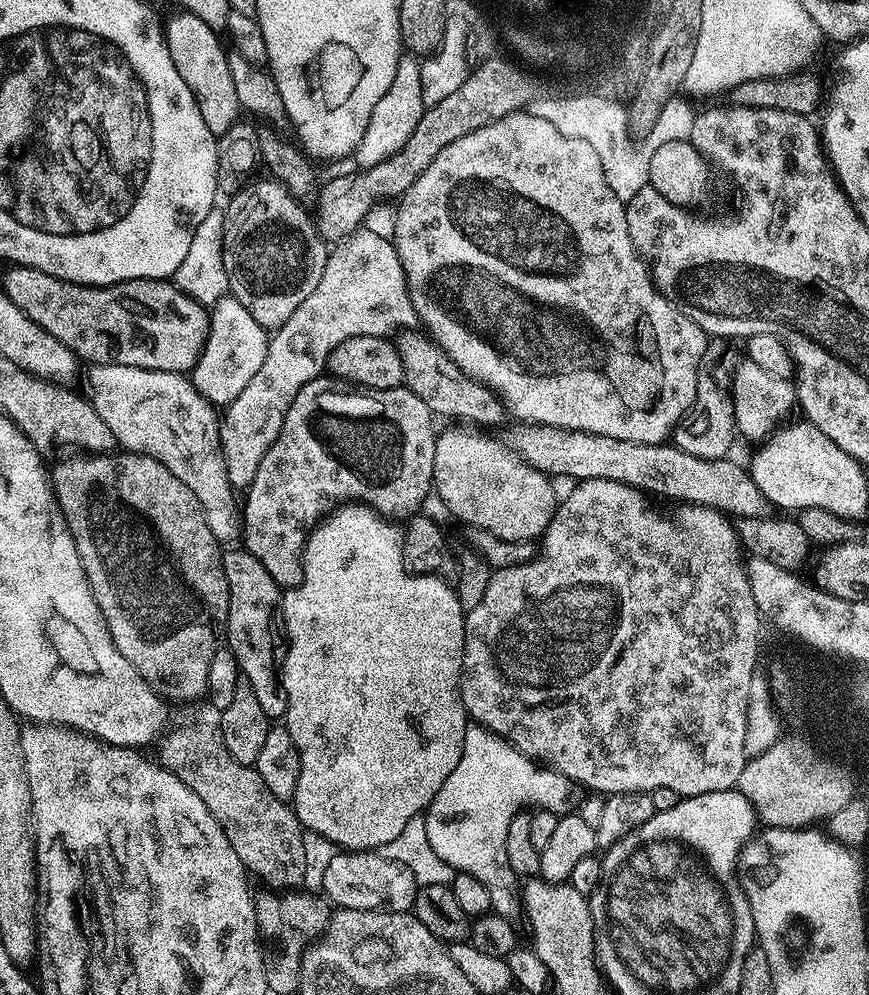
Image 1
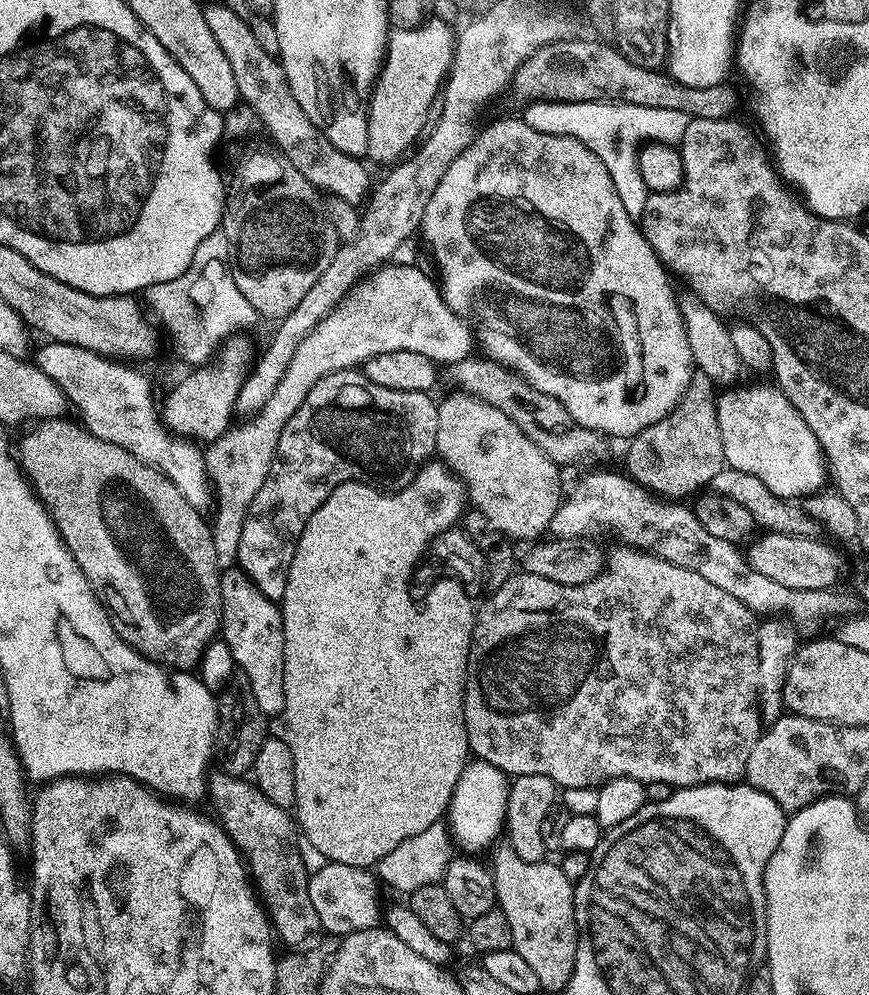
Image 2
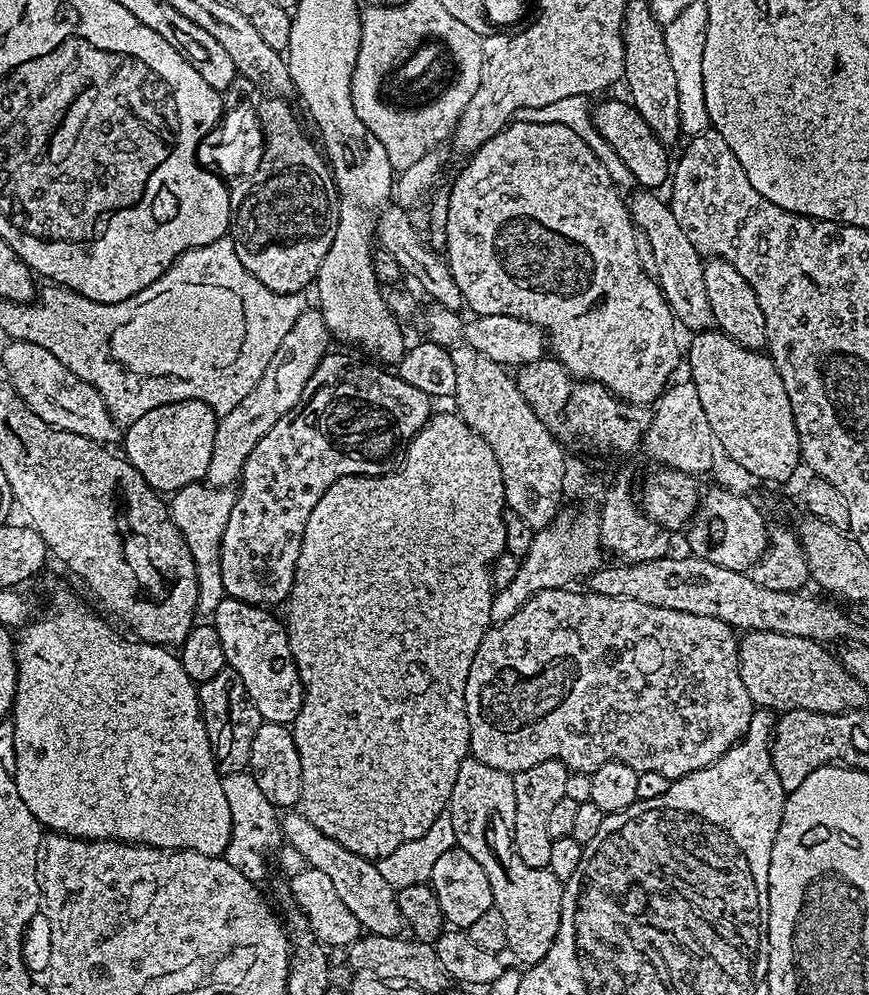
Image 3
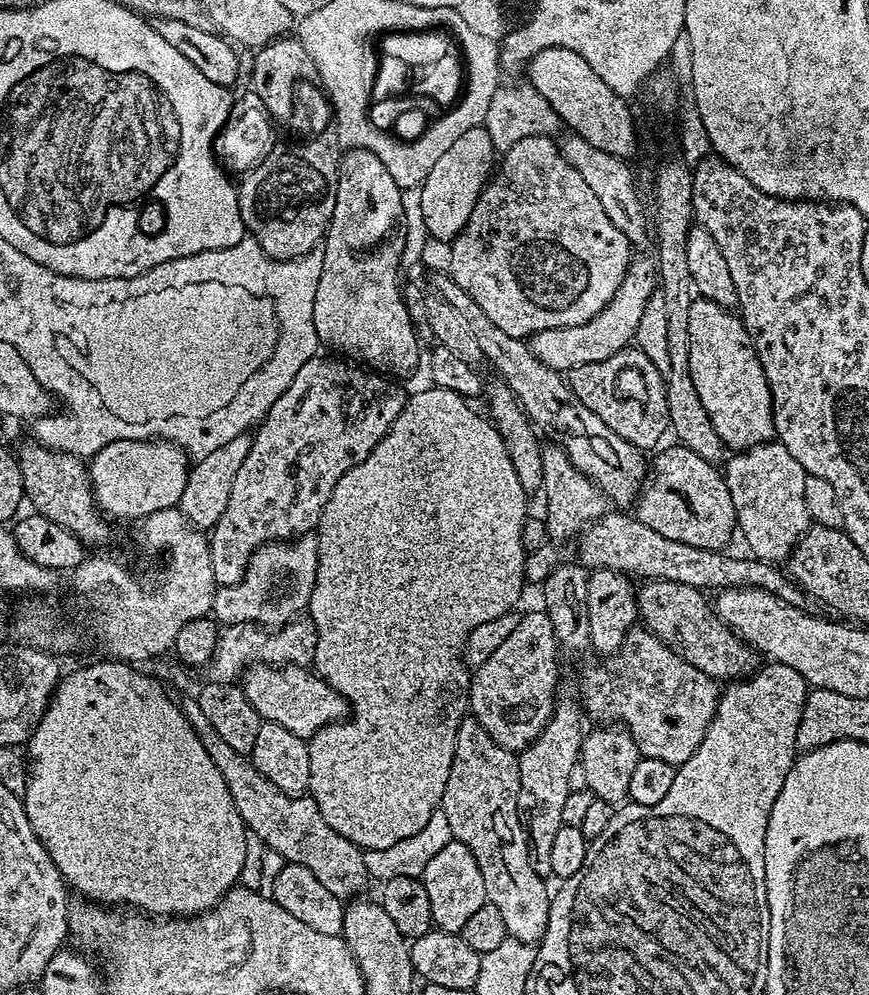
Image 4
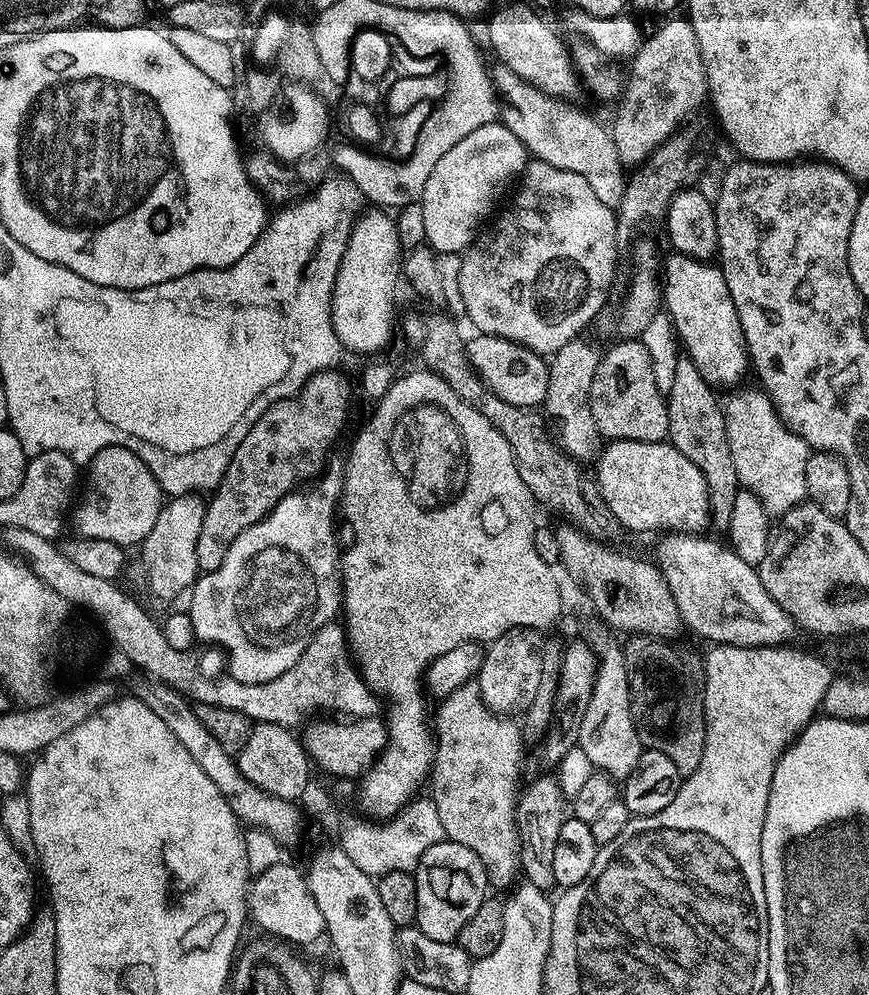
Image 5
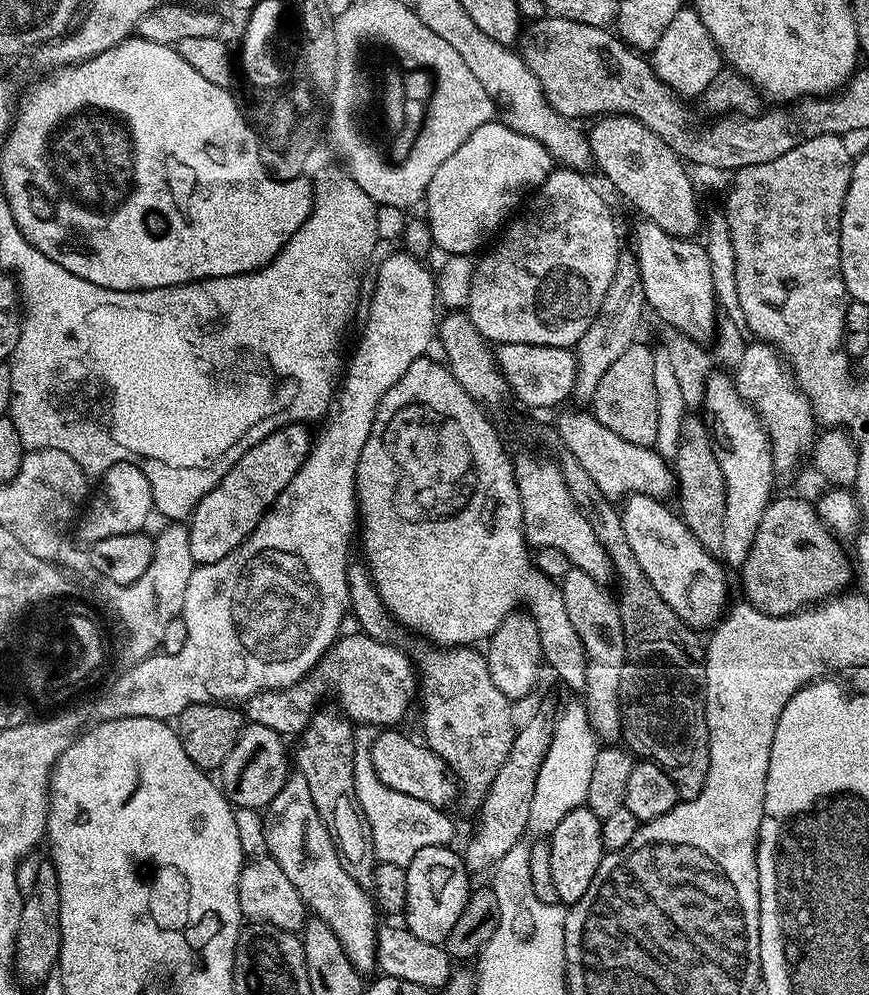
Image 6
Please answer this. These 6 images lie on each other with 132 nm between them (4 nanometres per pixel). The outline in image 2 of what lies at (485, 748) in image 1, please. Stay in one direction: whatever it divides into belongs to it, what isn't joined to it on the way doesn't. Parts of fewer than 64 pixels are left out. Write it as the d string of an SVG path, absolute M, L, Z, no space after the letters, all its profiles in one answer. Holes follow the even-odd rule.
M473 759L464 765L458 778L458 786L448 804L446 823L465 853L480 854L480 851L491 849L501 839L505 831L506 802L508 801L509 777L502 770L490 766L485 760Z

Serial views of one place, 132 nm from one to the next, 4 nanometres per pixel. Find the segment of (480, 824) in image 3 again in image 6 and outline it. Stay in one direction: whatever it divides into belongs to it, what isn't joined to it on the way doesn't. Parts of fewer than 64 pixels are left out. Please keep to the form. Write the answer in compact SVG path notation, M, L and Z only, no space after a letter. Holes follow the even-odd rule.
M420 642L411 659L418 669L418 692L424 696L424 736L423 743L434 754L438 754L446 762L446 766L458 781L462 793L462 804L472 810L479 809L484 796L494 782L494 774L502 770L502 762L510 754L510 746L516 737L517 721L512 721L513 705L494 686L494 678L490 678L488 657L483 651L472 646L433 646L428 642Z

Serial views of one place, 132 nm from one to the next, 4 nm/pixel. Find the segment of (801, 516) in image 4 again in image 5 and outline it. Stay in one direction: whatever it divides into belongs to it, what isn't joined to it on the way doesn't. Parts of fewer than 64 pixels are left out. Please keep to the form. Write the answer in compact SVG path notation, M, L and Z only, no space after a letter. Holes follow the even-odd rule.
M763 390L756 392L735 391L732 397L723 401L724 421L726 422L726 438L730 442L730 458L734 458L734 470L740 479L743 491L754 494L758 502L764 507L769 517L779 518L794 506L805 503L806 490L806 462L810 455L808 443L798 434L794 434L784 425L780 415L776 413L772 399Z

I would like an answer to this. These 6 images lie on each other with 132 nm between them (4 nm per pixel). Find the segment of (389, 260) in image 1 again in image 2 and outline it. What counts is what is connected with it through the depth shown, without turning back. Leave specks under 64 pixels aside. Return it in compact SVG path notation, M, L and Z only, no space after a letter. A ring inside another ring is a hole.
M392 262L377 269L367 281L369 284L361 296L339 305L300 343L294 358L290 360L290 366L286 368L286 374L282 376L282 382L274 388L274 394L270 396L266 406L260 408L259 413L253 415L250 422L244 423L246 425L242 428L229 429L203 449L204 465L208 471L211 491L214 493L214 508L216 504L216 517L211 517L210 520L214 538L214 554L222 570L236 564L238 542L242 539L242 522L246 518L250 502L254 502L254 494L262 490L262 482L266 482L268 472L272 469L272 459L276 457L278 438L282 438L282 430L286 422L290 422L294 410L298 410L298 406L306 402L306 394L310 394L312 387L322 378L326 378L326 374L334 374L338 370L347 368L359 369L370 358L378 354L390 354L390 350L410 350L414 354L426 354L426 358L430 358L437 366L444 366L444 364L451 366L473 355L473 329L469 321L459 316L454 310L450 310L437 281L433 277L432 281L422 269L415 268L412 264L396 263Z

